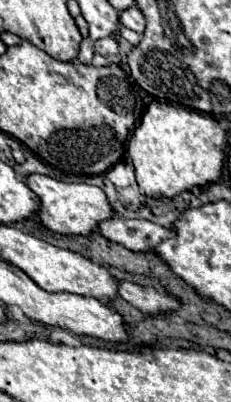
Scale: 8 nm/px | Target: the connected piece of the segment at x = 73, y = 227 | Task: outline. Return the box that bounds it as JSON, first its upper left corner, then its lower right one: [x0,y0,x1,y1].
[26,174,116,236]

